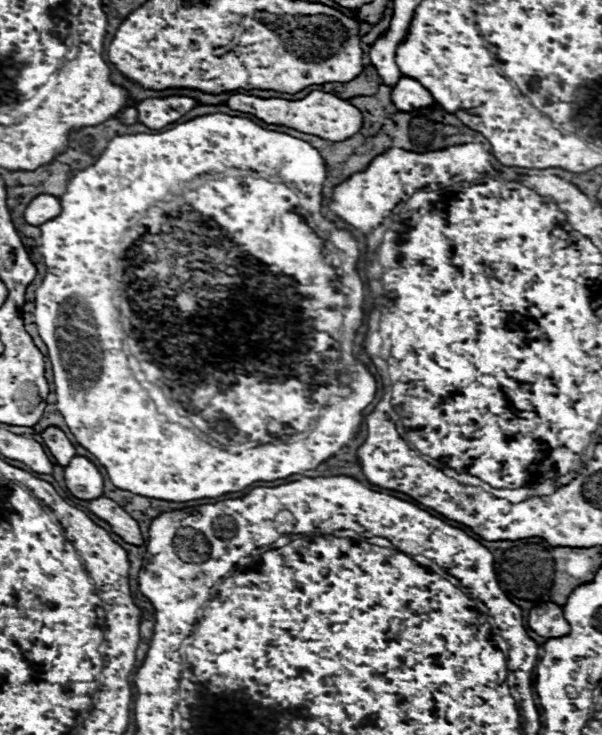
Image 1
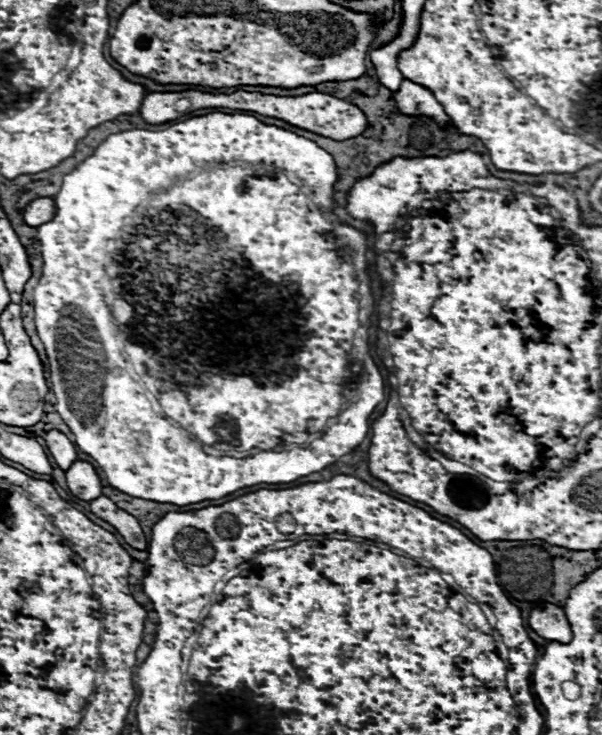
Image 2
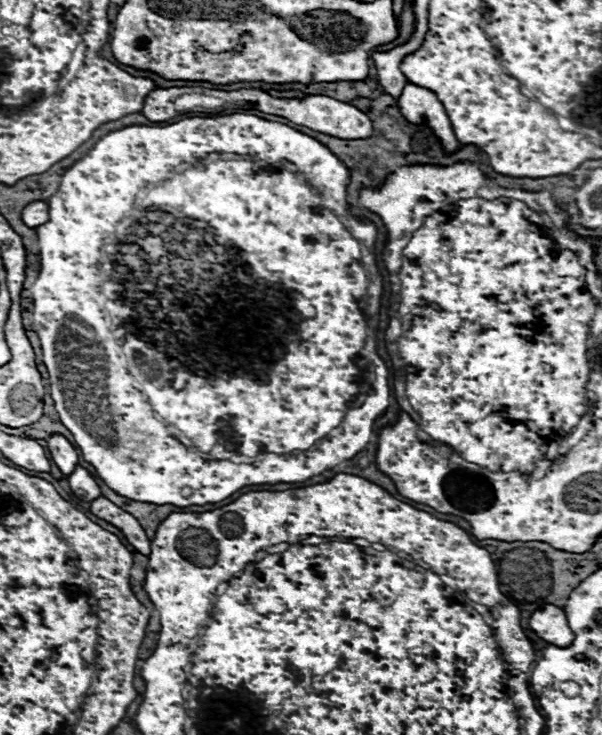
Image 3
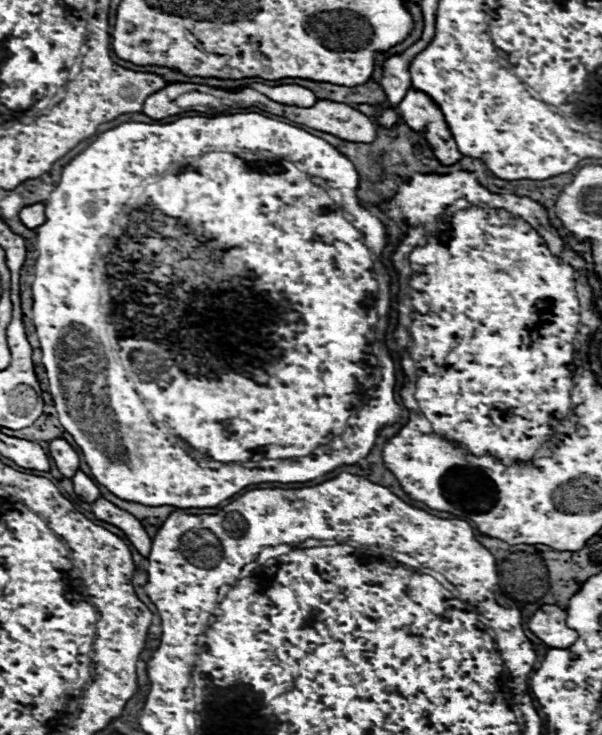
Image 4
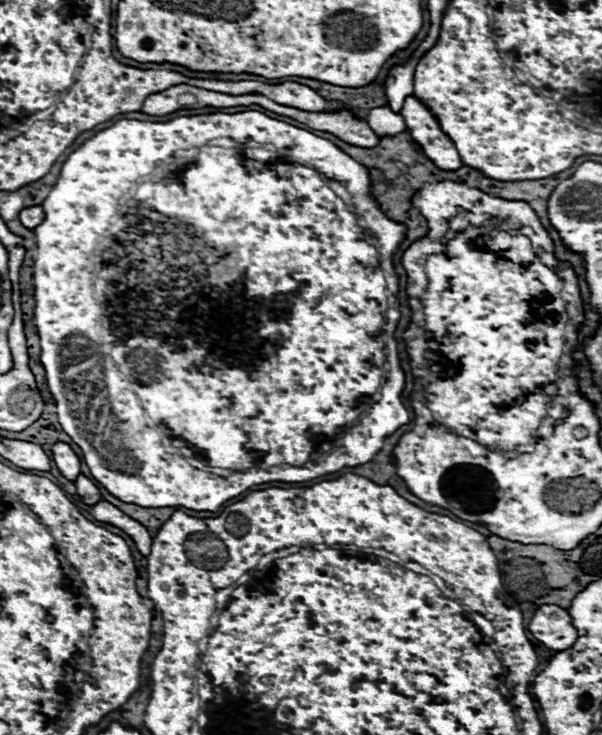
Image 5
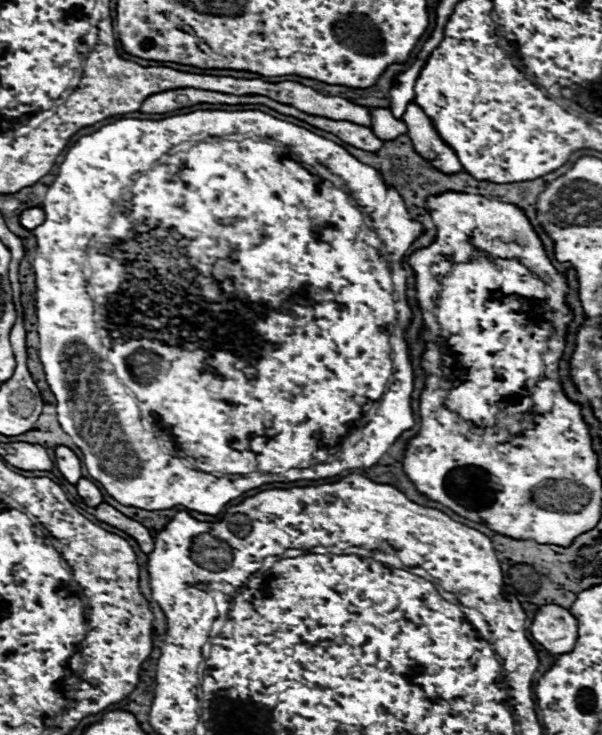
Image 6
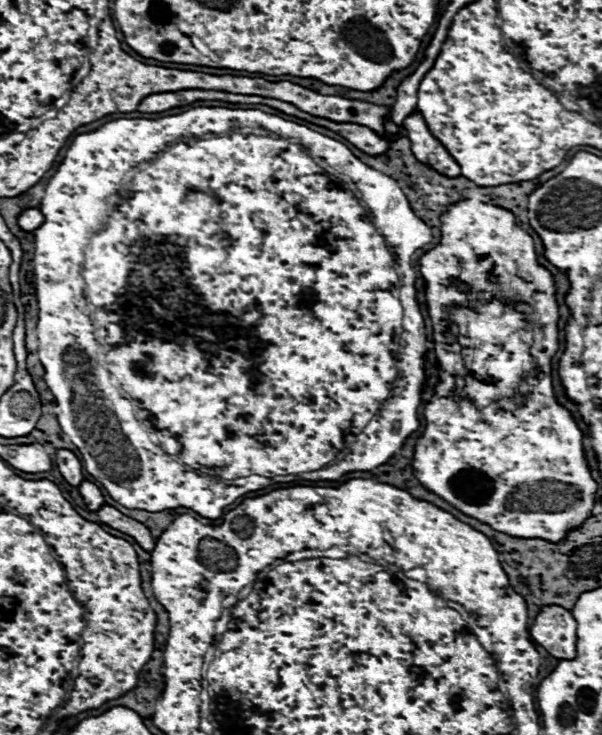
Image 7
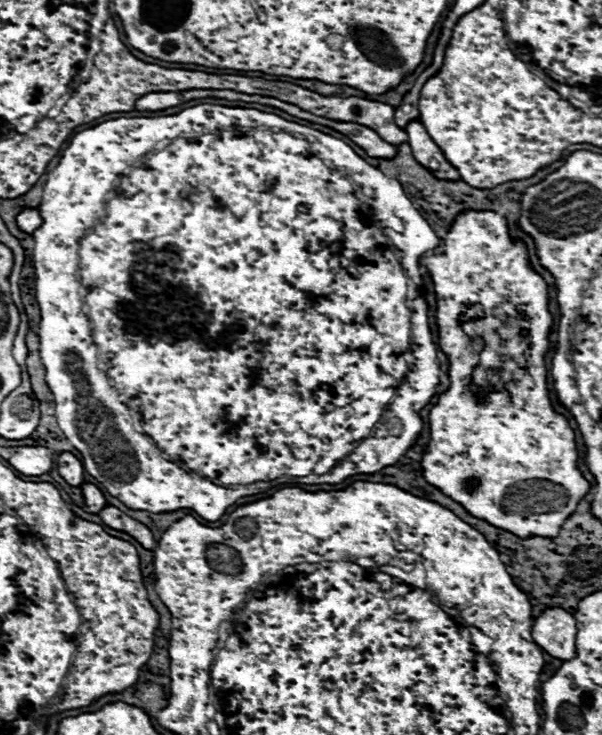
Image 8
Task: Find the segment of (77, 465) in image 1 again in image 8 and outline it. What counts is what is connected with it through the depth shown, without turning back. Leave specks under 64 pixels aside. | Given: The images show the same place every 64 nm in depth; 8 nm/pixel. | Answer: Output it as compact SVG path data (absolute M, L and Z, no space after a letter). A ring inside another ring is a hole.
M82 484L80 486L82 490L82 496L84 496L84 502L86 502L86 510L92 512L92 514L98 514L108 502L106 502L106 496L102 494L102 490L94 484Z

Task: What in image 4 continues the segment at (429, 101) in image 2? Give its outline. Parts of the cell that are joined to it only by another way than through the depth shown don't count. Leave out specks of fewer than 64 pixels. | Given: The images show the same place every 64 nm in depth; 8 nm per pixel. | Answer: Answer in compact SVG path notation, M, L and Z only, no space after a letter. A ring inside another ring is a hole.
M412 88L398 104L398 112L402 120L430 144L440 164L452 166L460 162L462 154L456 146L456 140L452 138L450 130L446 130L442 112L426 94Z

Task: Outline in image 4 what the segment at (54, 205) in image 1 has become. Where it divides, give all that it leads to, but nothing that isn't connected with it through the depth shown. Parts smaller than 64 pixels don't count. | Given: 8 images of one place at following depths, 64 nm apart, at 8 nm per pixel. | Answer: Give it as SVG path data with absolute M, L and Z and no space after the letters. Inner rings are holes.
M34 204L34 206L26 206L20 210L20 220L26 228L34 230L36 226L44 224L46 222L46 214L44 214L44 206L42 204Z

